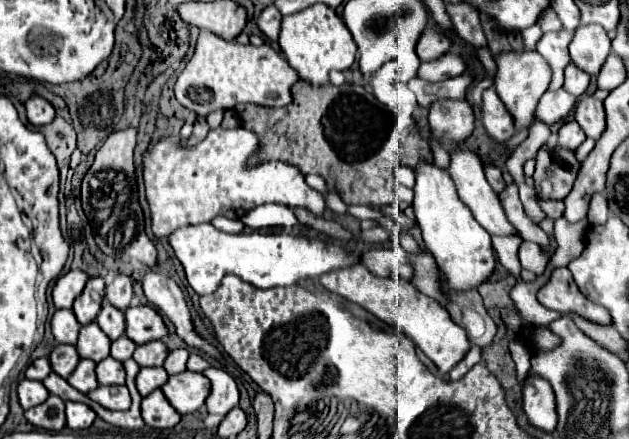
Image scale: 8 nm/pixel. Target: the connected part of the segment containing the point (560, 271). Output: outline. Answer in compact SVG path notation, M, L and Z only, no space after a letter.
M558 267L548 283L538 291L538 301L554 311L560 311L562 315L578 313L594 323L602 323L602 325L612 325L610 321L610 313L606 309L602 309L602 305L590 303L578 289L578 285L572 279L572 273L566 267Z

